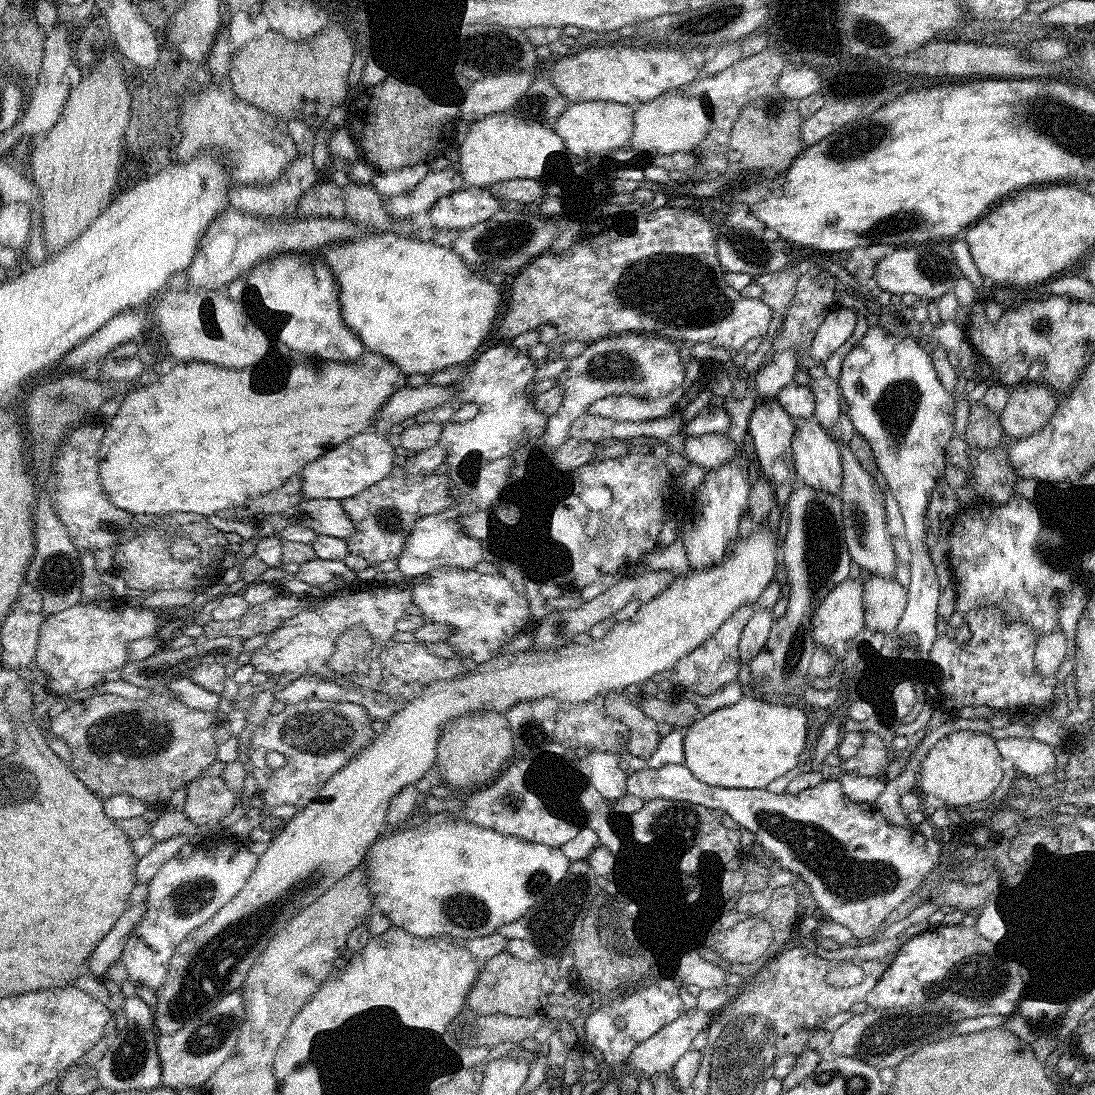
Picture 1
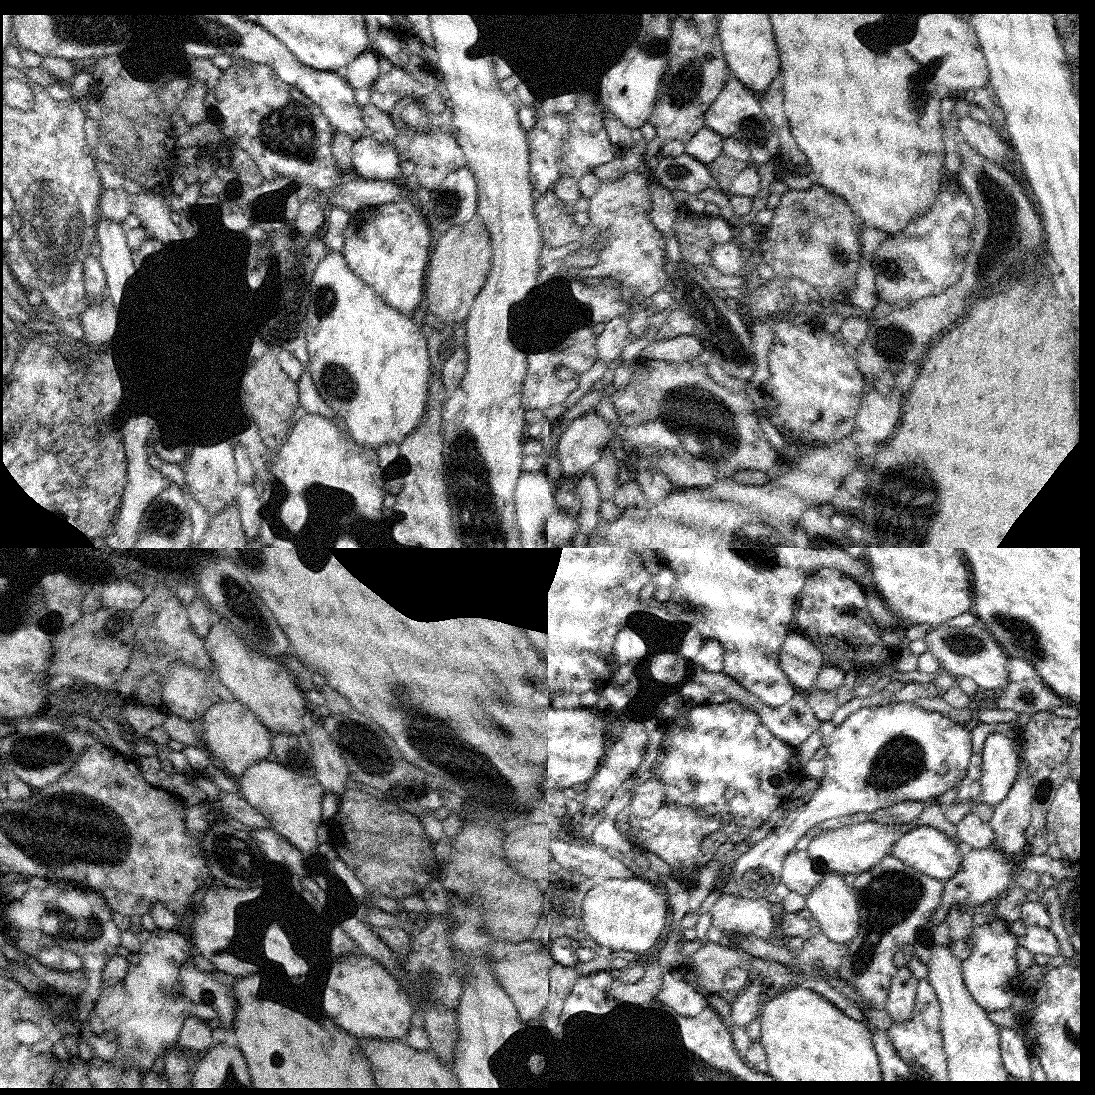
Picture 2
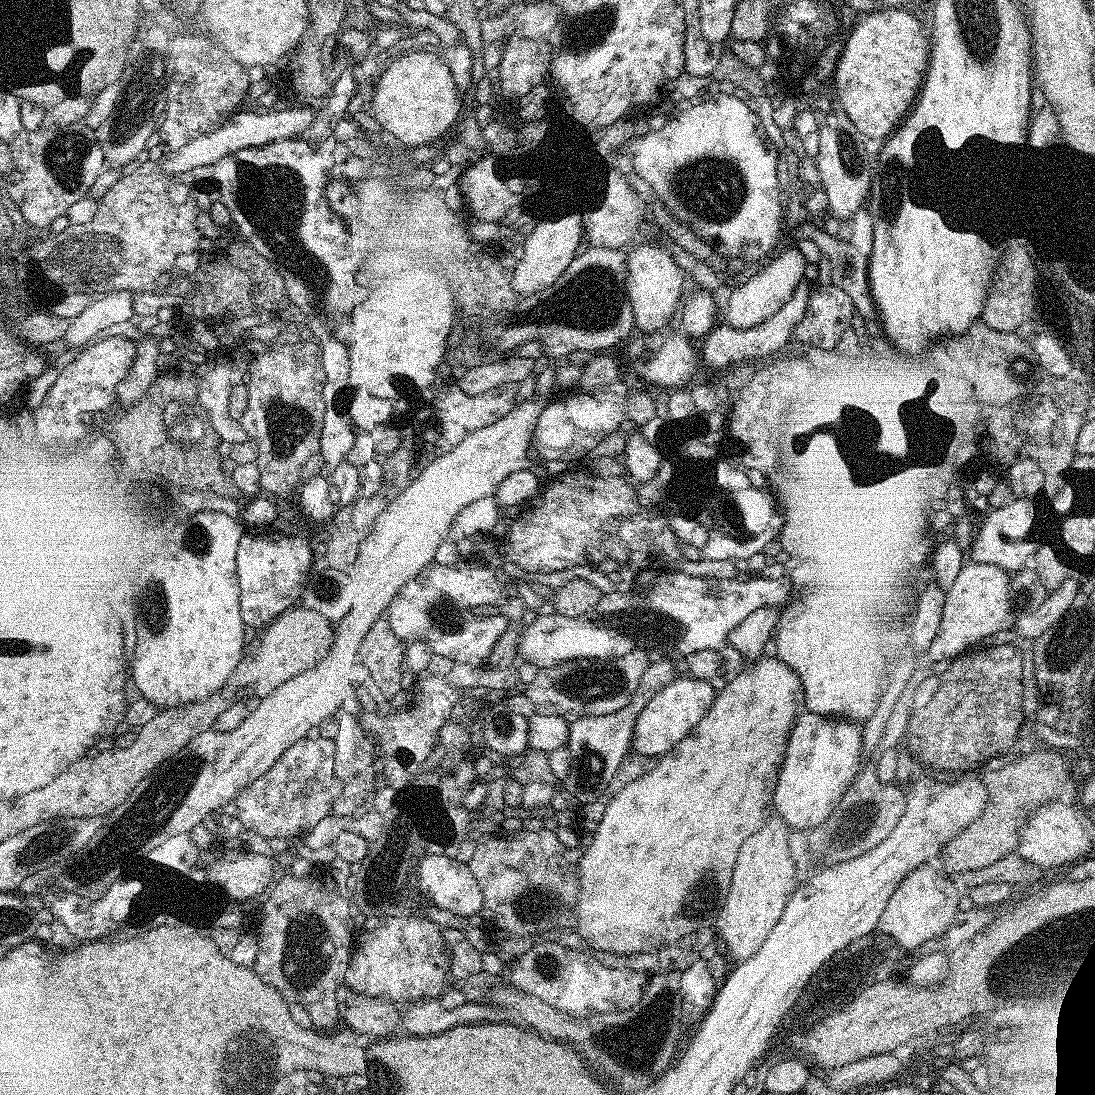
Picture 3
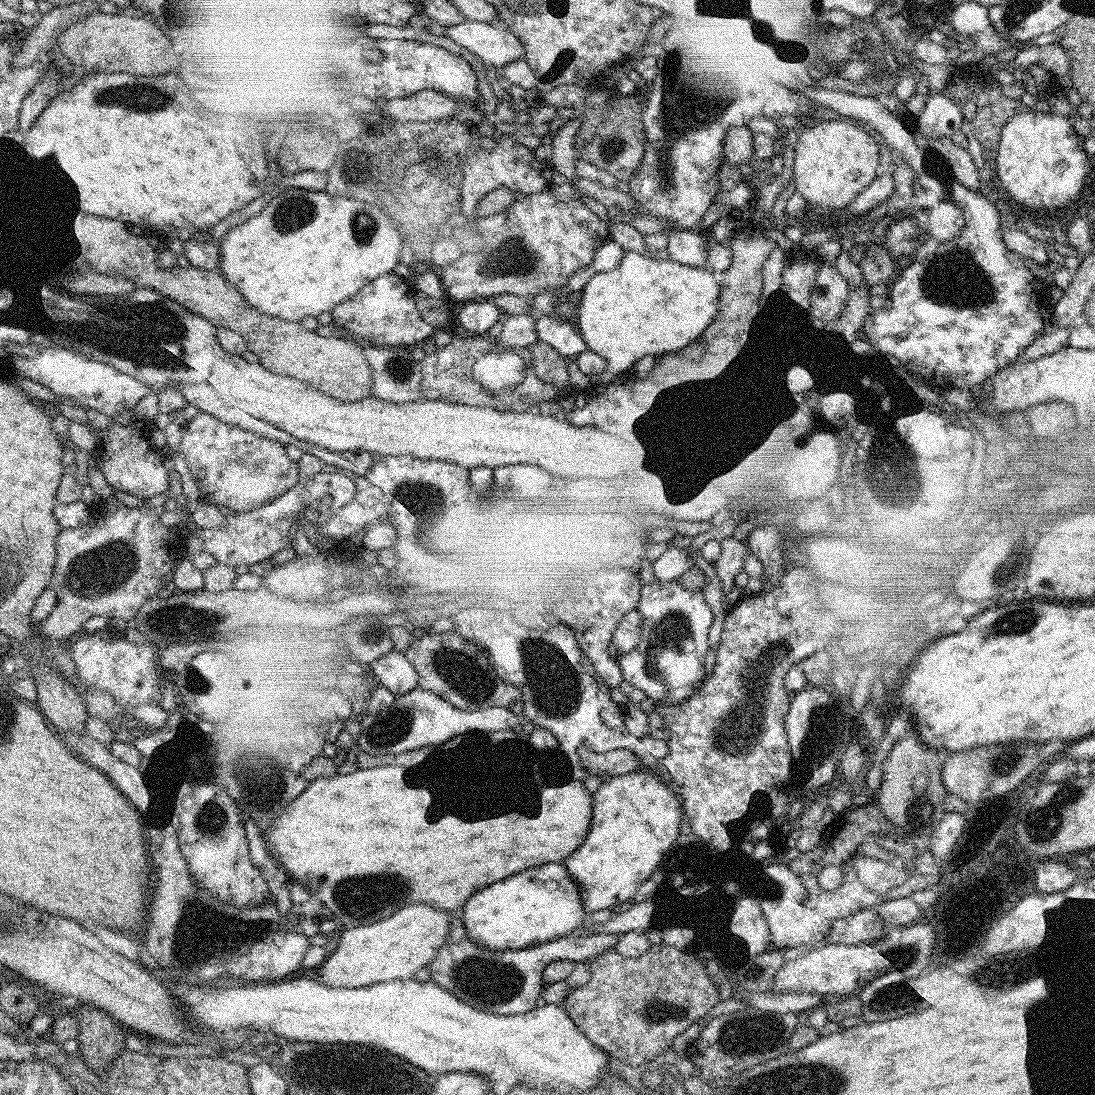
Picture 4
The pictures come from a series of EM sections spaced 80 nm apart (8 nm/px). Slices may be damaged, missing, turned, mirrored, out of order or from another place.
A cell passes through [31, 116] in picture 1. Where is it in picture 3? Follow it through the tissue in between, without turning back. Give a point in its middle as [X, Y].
[879, 1069]

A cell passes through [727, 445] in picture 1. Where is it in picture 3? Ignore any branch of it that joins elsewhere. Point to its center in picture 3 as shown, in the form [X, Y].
[642, 462]

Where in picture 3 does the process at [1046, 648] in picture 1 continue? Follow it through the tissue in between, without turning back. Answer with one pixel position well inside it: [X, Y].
[535, 20]

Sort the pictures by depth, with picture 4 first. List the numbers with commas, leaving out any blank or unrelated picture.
4, 3, 2, 1

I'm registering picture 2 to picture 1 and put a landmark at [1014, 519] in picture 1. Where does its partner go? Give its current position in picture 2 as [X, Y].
[757, 736]

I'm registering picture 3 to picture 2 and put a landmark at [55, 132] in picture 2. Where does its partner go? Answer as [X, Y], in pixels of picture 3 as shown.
[165, 233]

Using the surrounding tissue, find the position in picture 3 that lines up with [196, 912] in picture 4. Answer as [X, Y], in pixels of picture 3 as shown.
[617, 1040]

